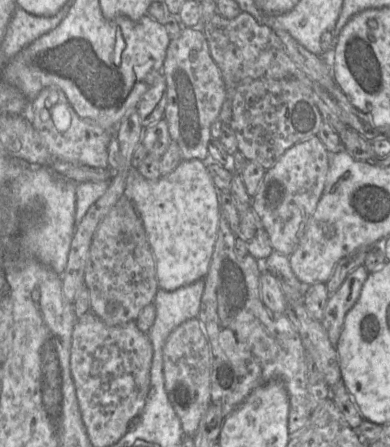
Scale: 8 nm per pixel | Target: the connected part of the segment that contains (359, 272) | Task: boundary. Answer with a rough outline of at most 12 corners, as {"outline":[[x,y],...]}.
{"outline":[[364,265],[329,296],[322,325],[337,346],[347,312],[369,275]]}

